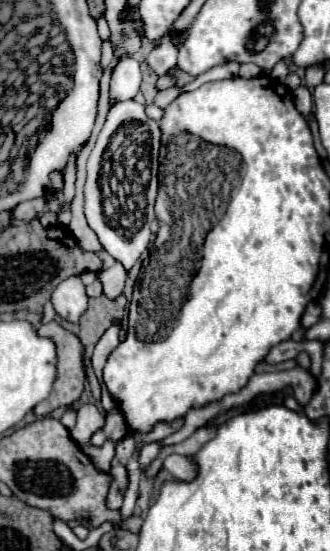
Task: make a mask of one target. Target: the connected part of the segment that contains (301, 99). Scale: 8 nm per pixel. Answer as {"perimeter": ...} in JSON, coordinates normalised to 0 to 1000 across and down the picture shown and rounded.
{"perimeter":[[[909,156],[891,167],[894,192],[900,200],[924,212],[939,223],[936,209],[945,203],[948,180],[942,167],[924,158]]]}

